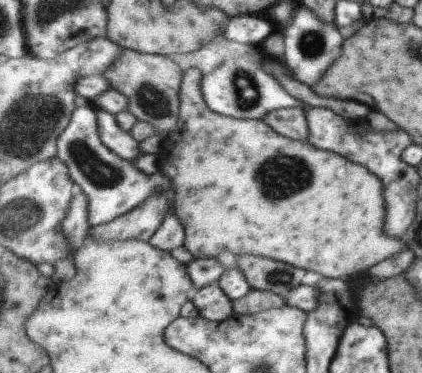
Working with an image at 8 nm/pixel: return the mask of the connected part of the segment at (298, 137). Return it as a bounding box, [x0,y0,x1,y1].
[262,107,308,141]

